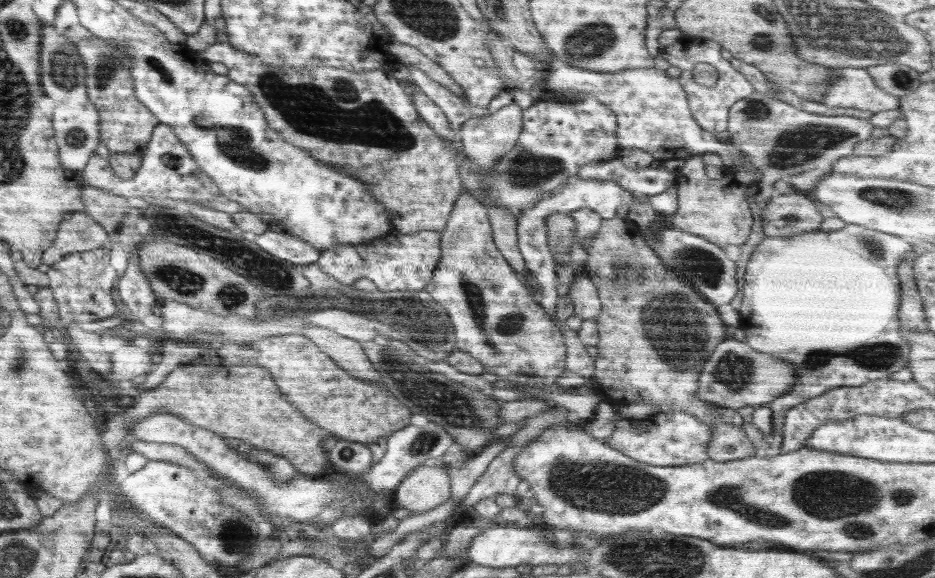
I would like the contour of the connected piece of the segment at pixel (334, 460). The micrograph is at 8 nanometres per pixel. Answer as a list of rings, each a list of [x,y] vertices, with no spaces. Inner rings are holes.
[[[335,439],[329,452],[329,459],[336,470],[350,475],[368,472],[373,462],[369,445],[344,439]]]

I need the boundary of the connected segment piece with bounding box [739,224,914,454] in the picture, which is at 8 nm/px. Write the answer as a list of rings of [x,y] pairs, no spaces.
[[[847,224],[840,230],[816,230],[792,238],[766,237],[748,250],[740,274],[744,292],[739,311],[740,328],[754,350],[787,360],[797,370],[793,388],[768,405],[772,413],[768,454],[777,452],[783,444],[785,414],[793,406],[834,388],[862,386],[906,369],[910,344],[900,334],[901,300],[896,269],[913,248],[913,242],[907,238]]]

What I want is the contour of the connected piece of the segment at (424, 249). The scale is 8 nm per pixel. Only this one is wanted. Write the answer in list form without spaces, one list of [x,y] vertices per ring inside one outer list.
[[[420,231],[416,235],[392,232],[384,238],[370,240],[358,246],[324,251],[316,264],[322,272],[333,276],[333,279],[343,285],[355,284],[359,278],[369,278],[384,292],[418,291],[428,286],[437,267],[441,257],[440,236],[441,232],[438,231]]]

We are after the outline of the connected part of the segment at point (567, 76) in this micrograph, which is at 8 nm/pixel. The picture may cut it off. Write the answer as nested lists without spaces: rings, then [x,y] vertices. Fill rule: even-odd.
[[[553,60],[544,73],[544,88],[552,90],[560,96],[558,98],[596,97],[613,110],[617,118],[616,134],[620,149],[637,148],[649,152],[654,160],[663,161],[714,153],[719,155],[727,168],[741,166],[745,160],[745,154],[739,148],[732,143],[720,142],[713,132],[704,130],[696,122],[679,79],[668,77],[660,69],[650,67],[596,72]]]

